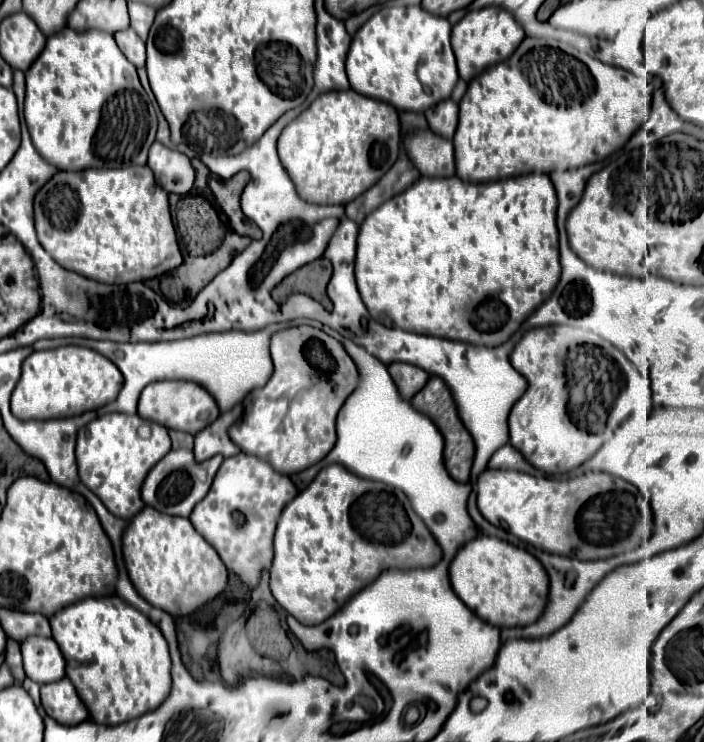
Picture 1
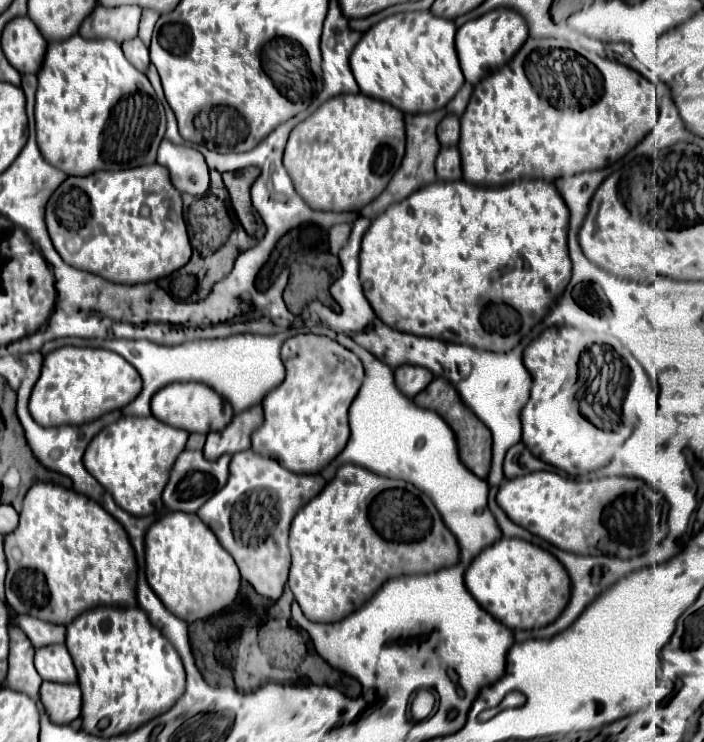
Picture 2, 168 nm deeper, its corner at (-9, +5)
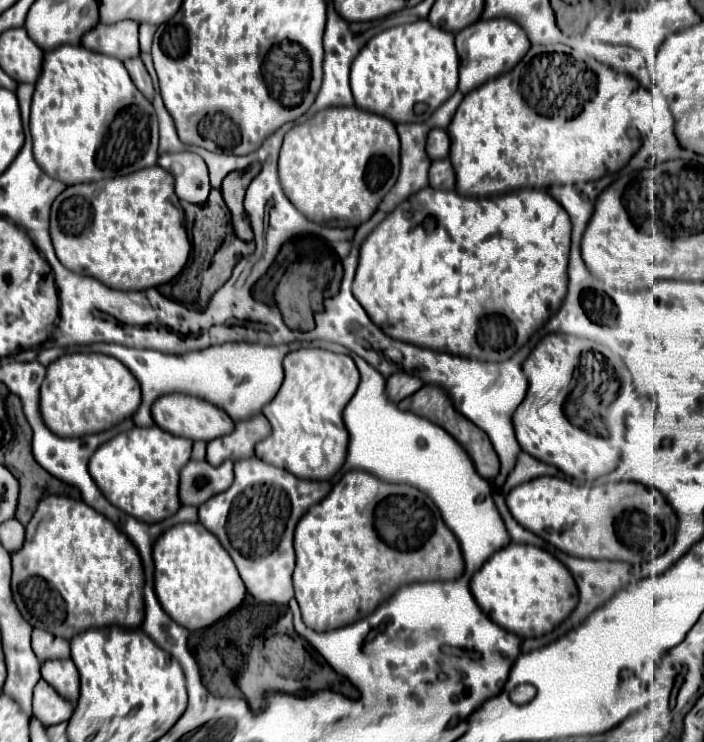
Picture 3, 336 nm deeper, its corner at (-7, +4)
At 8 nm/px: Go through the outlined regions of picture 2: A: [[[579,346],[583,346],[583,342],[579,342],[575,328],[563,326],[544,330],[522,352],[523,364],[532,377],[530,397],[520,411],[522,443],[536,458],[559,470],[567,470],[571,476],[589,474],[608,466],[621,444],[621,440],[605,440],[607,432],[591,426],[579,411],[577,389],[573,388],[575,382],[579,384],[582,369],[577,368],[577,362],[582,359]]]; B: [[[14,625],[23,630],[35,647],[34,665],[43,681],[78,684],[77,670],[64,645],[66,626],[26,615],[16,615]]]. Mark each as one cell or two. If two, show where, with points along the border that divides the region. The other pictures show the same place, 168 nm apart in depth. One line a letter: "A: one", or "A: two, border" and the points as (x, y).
A: one
B: two, border (63, 644), (53, 643), (36, 649)

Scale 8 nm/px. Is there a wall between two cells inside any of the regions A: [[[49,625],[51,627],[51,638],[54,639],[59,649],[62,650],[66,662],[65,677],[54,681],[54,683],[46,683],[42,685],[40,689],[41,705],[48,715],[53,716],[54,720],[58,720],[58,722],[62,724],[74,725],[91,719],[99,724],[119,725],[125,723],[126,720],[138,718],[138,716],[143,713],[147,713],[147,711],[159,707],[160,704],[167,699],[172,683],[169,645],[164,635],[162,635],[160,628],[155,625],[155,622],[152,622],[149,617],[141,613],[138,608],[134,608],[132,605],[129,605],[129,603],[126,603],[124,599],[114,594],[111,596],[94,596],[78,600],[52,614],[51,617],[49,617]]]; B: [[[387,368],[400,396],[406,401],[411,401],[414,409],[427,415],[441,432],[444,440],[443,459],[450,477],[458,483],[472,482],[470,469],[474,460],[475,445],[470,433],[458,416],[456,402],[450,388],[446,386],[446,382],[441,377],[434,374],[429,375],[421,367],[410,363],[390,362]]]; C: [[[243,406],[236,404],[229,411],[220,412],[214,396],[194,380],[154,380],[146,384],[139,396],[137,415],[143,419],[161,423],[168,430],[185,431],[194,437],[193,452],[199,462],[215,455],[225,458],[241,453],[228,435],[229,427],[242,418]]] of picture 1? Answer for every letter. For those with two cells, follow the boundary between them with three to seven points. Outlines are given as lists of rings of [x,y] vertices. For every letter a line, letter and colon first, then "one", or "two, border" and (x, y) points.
A: two, border (65, 676), (88, 708), (90, 718)
B: two, border (430, 375), (421, 388), (411, 400)
C: two, border (220, 412), (208, 425), (203, 426), (193, 435)

